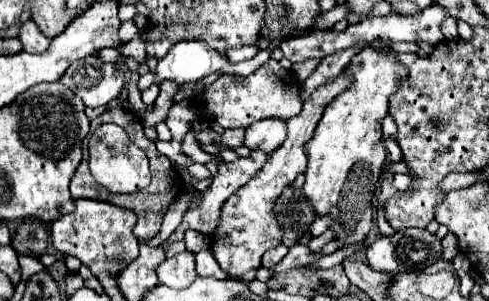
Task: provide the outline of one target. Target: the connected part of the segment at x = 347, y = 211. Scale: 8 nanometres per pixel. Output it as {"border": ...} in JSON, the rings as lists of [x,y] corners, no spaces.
{"border":[[[366,45],[352,57],[352,61],[342,69],[342,73],[346,77],[352,77],[352,83],[346,91],[342,91],[338,97],[334,97],[326,105],[324,115],[314,131],[314,137],[306,143],[308,169],[306,169],[306,183],[304,183],[302,191],[308,197],[310,205],[314,205],[318,215],[334,217],[332,229],[336,231],[336,239],[342,241],[342,245],[346,247],[346,245],[362,241],[372,227],[372,197],[374,197],[376,183],[382,175],[382,167],[386,161],[386,149],[382,145],[380,121],[388,115],[390,95],[400,87],[402,77],[406,77],[406,67],[404,67],[404,63],[398,61],[398,53],[394,49],[378,51],[370,45]]]}

